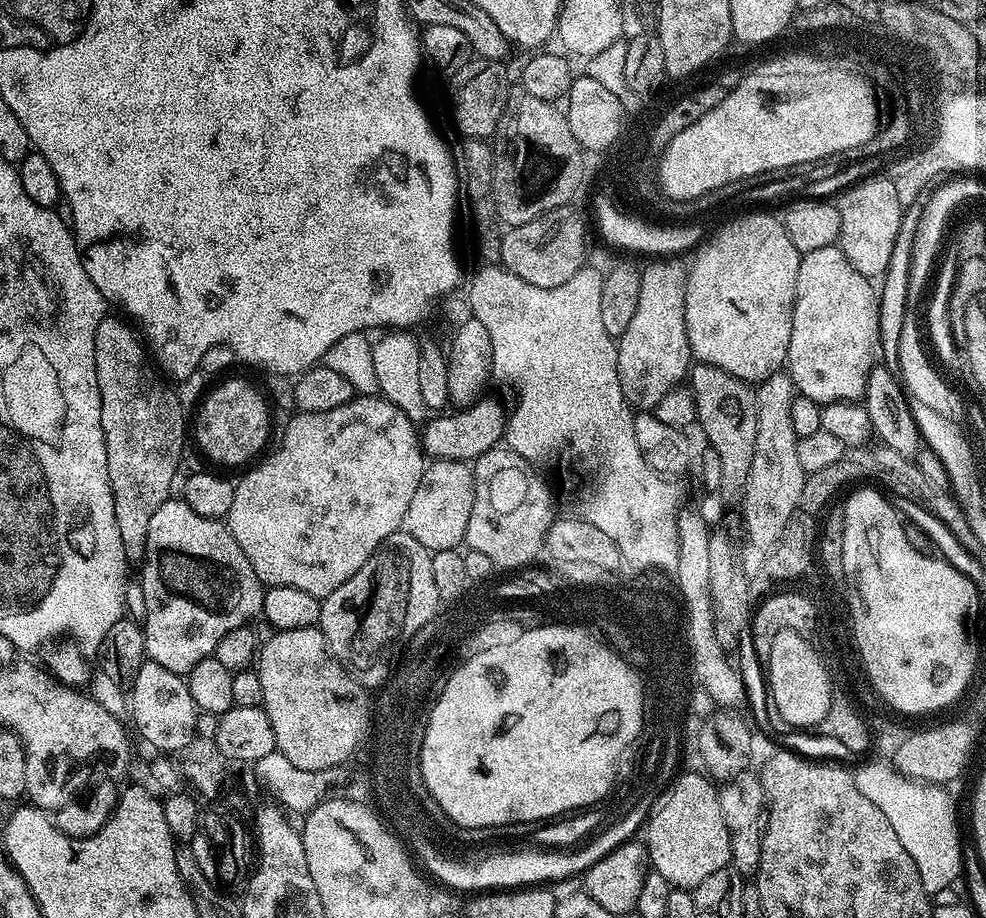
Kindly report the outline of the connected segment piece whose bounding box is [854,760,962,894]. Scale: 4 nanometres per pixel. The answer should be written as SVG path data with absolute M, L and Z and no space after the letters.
M872 760L860 769L855 769L856 785L894 826L898 842L906 846L906 854L914 862L925 892L947 893L956 878L962 875L960 828L956 825L958 808L953 804L940 804L945 789L940 786L927 786L901 776L891 763L883 764Z

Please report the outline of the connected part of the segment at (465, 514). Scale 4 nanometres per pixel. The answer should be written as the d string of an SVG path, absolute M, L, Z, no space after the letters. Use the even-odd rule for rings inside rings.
M433 459L425 467L418 490L414 490L414 498L410 498L404 528L431 553L459 549L465 543L464 535L470 522L470 510L474 510L475 493L472 469L465 461Z

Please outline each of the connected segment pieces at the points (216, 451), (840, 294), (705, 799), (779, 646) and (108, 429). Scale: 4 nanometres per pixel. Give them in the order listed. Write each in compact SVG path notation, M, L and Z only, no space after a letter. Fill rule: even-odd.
M224 380L211 392L212 389L201 399L196 416L196 440L201 450L214 463L228 468L255 461L265 451L268 427L272 424L263 394L248 380Z
M836 244L803 253L798 266L796 301L792 307L792 329L786 371L799 395L821 406L839 400L859 401L866 390L868 374L874 367L874 353L880 338L880 306L873 281L858 274Z
M684 770L679 773L671 781L663 792L656 798L652 804L652 808L646 815L646 821L648 821L648 840L646 839L646 851L648 853L648 859L650 861L651 867L658 874L662 874L662 878L666 878L666 882L672 885L673 889L687 889L691 890L697 888L702 882L706 882L706 878L710 878L710 874L714 874L718 870L729 867L732 863L732 847L730 846L730 834L726 830L726 822L722 819L722 806L720 805L720 794L717 785L712 785L710 781L707 780L709 777L707 775L699 776L696 772L686 772L690 770Z
M782 630L770 646L770 658L766 662L767 691L774 712L781 715L792 730L812 730L826 718L833 686L823 658L808 638L794 630Z
M108 314L102 322L98 322L98 334L94 334L94 362L115 521L124 556L136 564L144 558L150 520L158 506L169 499L176 472L180 468L186 408L177 389L175 392L159 380L161 377L150 363L149 353L133 325L123 324L119 320L121 317L116 316Z

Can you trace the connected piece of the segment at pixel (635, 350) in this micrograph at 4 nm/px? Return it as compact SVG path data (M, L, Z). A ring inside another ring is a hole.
M656 258L643 266L634 318L618 337L618 378L624 399L636 410L655 410L658 402L662 402L690 372L688 331L684 321L684 281L688 279L688 270L682 260Z

